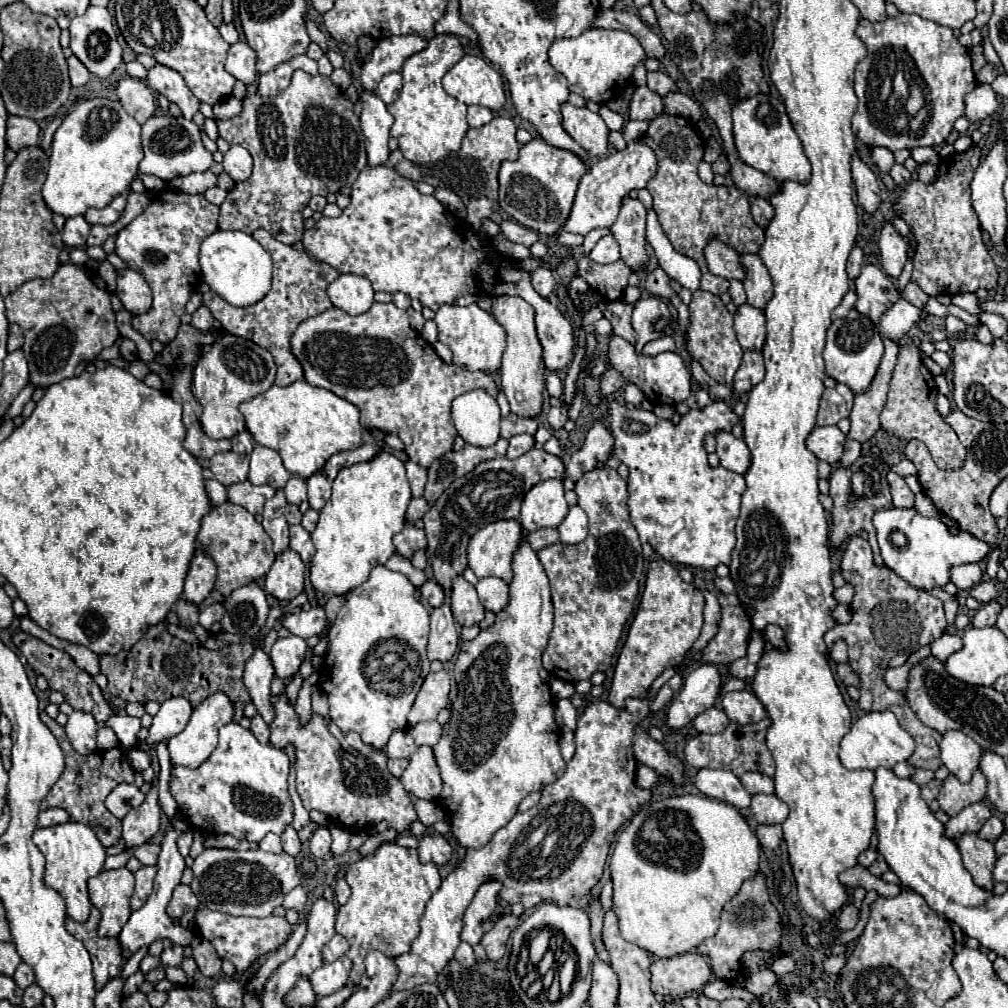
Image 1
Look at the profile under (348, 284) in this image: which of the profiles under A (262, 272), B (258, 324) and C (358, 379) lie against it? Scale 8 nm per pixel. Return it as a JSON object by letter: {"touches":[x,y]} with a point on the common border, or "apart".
{"A":"apart","B":{"touches":[328,287]},"C":{"touches":[351,314]}}

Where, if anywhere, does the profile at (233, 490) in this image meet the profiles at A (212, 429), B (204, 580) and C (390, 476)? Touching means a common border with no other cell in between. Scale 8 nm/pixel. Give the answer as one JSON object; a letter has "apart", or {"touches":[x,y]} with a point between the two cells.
{"A":"apart","B":"apart","C":"apart"}

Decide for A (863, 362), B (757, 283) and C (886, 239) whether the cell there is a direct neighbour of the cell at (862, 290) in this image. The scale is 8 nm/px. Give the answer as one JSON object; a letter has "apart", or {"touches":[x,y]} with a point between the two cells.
{"A":{"touches":[866,316]},"B":"apart","C":{"touches":[886,272]}}

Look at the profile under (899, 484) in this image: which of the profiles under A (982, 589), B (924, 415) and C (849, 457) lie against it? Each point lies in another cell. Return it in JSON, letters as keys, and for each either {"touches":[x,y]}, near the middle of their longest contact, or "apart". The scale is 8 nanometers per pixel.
{"A":"apart","B":"apart","C":"apart"}

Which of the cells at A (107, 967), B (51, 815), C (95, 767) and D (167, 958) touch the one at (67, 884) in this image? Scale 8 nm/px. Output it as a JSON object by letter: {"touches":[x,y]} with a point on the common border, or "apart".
{"A":{"touches":[77,920]},"B":{"touches":[52,826]},"C":{"touches":[94,833]},"D":"apart"}

